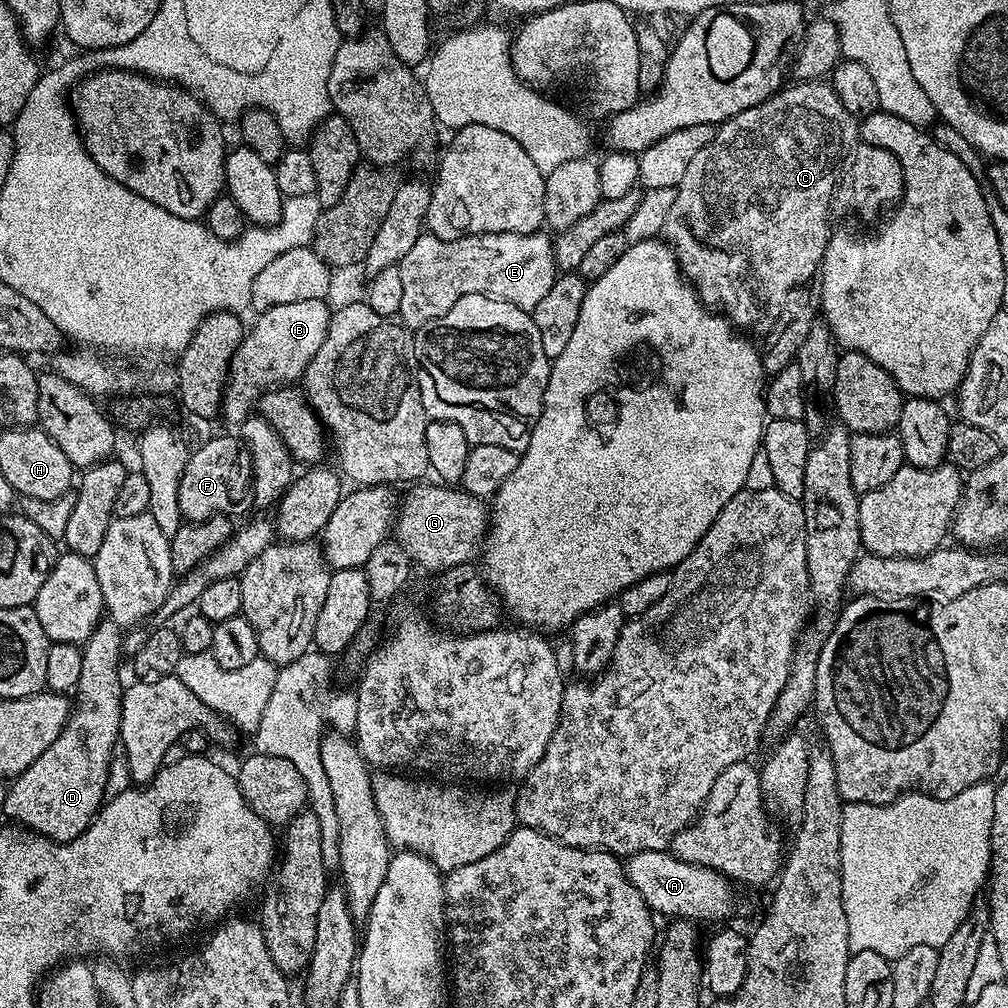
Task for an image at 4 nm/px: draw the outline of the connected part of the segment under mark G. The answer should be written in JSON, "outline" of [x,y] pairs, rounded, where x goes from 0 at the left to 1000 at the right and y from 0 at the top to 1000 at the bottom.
{"outline":[[[428,479],[413,482],[418,484],[411,485],[405,497],[396,501],[391,532],[414,564],[422,563],[436,569],[444,563],[465,559],[468,551],[477,547],[486,523],[486,504],[477,493],[467,492],[455,483]]]}

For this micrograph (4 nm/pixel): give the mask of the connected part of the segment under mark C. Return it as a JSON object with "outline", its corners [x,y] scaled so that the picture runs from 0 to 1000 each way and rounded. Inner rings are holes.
{"outline":[[[816,78],[787,82],[775,87],[766,98],[744,109],[736,109],[731,115],[724,116],[711,126],[708,139],[686,158],[685,165],[682,166],[681,173],[678,174],[673,186],[669,204],[666,205],[658,226],[658,237],[669,247],[676,270],[683,275],[697,302],[705,306],[707,310],[721,313],[734,327],[750,325],[758,316],[759,320],[769,313],[776,300],[780,300],[780,292],[784,292],[784,288],[799,285],[803,281],[802,277],[805,274],[807,277],[811,273],[813,264],[817,259],[823,233],[821,209],[825,206],[825,200],[827,204],[827,191],[830,189],[833,178],[830,163],[833,162],[833,156],[837,155],[842,143],[851,137],[851,119],[836,105],[836,101],[832,99],[824,82]]]}

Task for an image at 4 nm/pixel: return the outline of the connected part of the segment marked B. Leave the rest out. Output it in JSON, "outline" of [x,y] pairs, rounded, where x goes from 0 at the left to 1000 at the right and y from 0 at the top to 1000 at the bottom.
{"outline":[[[297,298],[284,300],[280,304],[266,306],[257,311],[254,318],[243,328],[242,338],[236,343],[229,363],[226,364],[226,380],[222,383],[221,416],[226,416],[230,423],[237,423],[243,415],[257,402],[261,390],[279,383],[289,382],[301,374],[304,363],[308,363],[308,355],[315,351],[315,343],[323,335],[323,327],[329,318],[329,310],[321,298]]]}

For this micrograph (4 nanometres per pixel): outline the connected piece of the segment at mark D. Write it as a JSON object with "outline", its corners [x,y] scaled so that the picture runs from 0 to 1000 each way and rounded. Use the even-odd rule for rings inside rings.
{"outline":[[[103,613],[96,619],[89,633],[83,636],[81,673],[77,673],[73,701],[62,728],[58,728],[54,737],[43,748],[38,748],[38,752],[34,752],[34,756],[30,756],[30,760],[26,760],[26,764],[22,764],[22,768],[7,779],[9,782],[4,790],[4,806],[12,813],[9,814],[15,815],[19,820],[45,829],[48,833],[57,833],[59,837],[67,837],[91,818],[91,813],[104,797],[106,766],[110,762],[111,750],[117,742],[119,732],[119,709],[123,695],[121,678],[119,679],[119,651],[121,652],[123,633],[124,628],[119,620],[111,614]]]}

